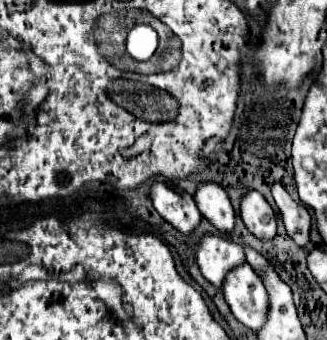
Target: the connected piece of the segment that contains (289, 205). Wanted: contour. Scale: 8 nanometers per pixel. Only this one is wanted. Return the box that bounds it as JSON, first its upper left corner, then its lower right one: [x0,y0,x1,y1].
[272,182,310,248]

